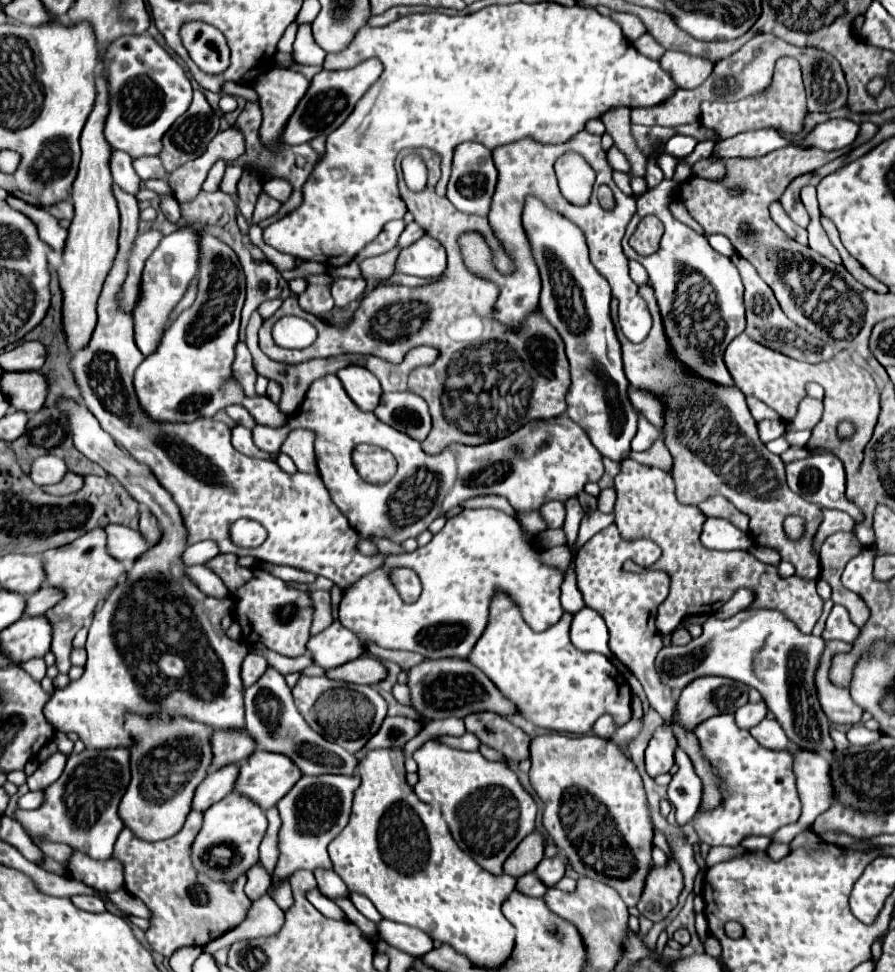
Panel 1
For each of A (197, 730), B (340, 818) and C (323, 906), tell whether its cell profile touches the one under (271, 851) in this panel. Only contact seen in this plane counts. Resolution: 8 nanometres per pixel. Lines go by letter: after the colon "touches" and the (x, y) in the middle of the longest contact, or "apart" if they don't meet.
A: apart
B: touches (277, 838)
C: apart

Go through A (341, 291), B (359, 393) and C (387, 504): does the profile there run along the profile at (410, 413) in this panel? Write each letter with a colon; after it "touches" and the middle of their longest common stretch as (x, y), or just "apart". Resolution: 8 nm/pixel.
A: apart
B: touches (378, 402)
C: touches (395, 428)

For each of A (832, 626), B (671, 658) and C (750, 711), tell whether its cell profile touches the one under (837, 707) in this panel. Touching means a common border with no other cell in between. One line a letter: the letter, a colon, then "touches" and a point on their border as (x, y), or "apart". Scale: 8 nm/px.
A: touches (840, 640)
B: touches (816, 687)
C: apart

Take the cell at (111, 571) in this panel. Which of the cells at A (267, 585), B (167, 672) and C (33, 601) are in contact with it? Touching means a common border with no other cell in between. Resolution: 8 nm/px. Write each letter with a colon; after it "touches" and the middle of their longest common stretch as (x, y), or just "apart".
A: apart
B: touches (105, 599)
C: touches (61, 597)

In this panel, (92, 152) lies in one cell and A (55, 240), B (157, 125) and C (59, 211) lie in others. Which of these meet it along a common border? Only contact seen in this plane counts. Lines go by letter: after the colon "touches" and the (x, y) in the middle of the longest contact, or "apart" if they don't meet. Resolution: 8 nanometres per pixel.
A: touches (65, 241)
B: touches (109, 108)
C: touches (73, 208)

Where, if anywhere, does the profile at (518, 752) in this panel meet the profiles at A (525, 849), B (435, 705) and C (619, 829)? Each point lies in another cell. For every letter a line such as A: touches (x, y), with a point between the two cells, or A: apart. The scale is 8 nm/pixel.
A: apart
B: touches (485, 710)
C: touches (528, 748)

